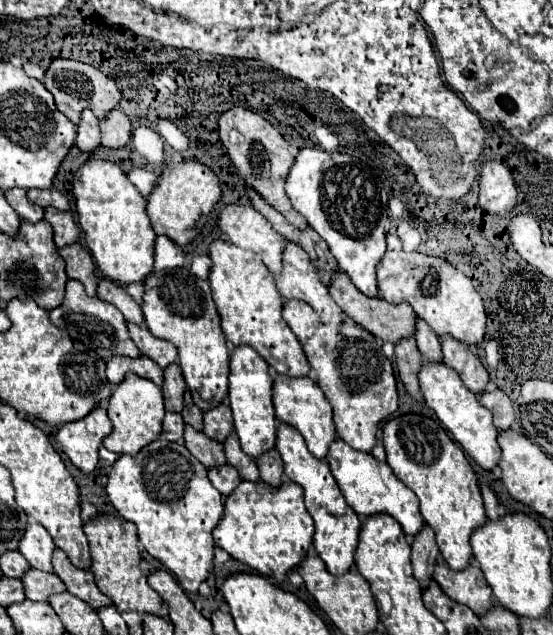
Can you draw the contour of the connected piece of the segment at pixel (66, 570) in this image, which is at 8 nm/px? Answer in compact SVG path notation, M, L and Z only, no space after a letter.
M56 548L54 552L54 572L60 576L60 580L66 584L66 590L74 596L78 596L80 600L84 600L86 604L90 604L94 610L104 608L104 606L112 606L112 600L108 600L96 586L94 582L94 574L90 570L80 570L76 568L68 556Z

